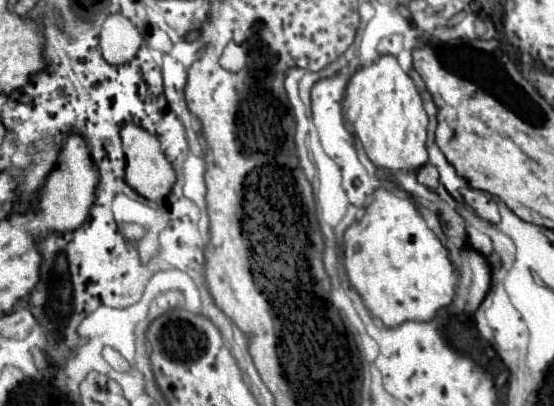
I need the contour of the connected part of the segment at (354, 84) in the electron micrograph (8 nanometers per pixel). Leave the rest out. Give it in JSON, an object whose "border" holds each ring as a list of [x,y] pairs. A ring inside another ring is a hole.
{"border":[[[380,56],[374,64],[356,70],[348,82],[342,106],[354,134],[360,138],[368,158],[376,166],[416,172],[428,162],[428,116],[414,80],[400,68],[394,56]]]}

